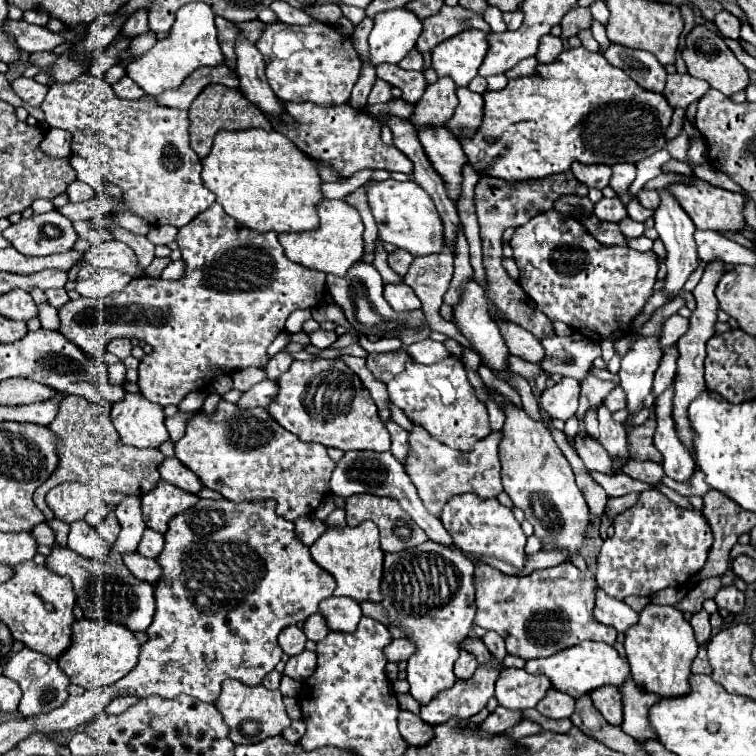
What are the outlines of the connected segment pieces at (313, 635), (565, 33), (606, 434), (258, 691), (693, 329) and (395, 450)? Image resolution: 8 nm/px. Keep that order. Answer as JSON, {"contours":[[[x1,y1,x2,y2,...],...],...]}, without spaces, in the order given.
{"contours":[[[314,613,312,617,308,617,304,621,304,627,302,629,304,629,306,637,312,639,312,641,322,641,330,633,330,629,326,625,326,619,320,613]],[[574,7,572,11,568,11,560,23,562,27,562,37,568,39,572,35,576,35,582,29,590,29,592,27,592,13,586,7]],[[600,405,598,407,598,421,600,421,600,443,608,451,610,457,624,459,624,463,630,459,628,449,626,449,626,431,622,423,616,423,612,419,612,413]],[[228,679,222,683,222,691,218,701,214,703,216,709,222,713,224,723,228,725,230,741,234,745,254,745,268,737,280,735,286,727,290,727,290,717,282,703,280,691,270,691,262,685,256,687,244,687,236,683,236,679]],[[708,263,700,283,692,291,692,295,696,299,696,309,692,311,692,317,690,317,690,329,678,341,680,357,678,357,678,375,676,375,676,381,674,381,674,389,676,389,676,393,674,393,674,421,676,421,678,433,684,441,684,445,688,445,688,439,692,439,692,429,688,427,688,403,692,399,696,399,706,389,706,383,704,383,706,351,704,351,704,347,706,347,706,341,714,335,714,325,718,321,718,317,716,317,718,299,714,295,714,289,716,289,716,283,722,279,722,275,724,275,724,265,722,263]],[[394,421,392,423,386,423,386,429,390,431,390,437,392,437,390,453,396,455,396,459,400,459,400,463,406,463,406,455,408,455,408,433,400,425,396,425]]]}

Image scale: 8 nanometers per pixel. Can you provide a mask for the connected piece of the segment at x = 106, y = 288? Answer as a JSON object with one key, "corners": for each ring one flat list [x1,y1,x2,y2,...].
{"corners":[[98,269,90,279,86,281,76,281,76,291,82,297,92,297,92,299,102,299,114,293,120,293,122,287,130,283,128,275,120,275,120,271,112,269]]}

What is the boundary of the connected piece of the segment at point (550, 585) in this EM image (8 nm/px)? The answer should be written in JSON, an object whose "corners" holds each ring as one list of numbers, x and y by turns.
{"corners":[[568,561,558,567,534,571,528,577,508,577,488,565,476,565,474,587,474,625,500,633,510,655,518,655,528,661,556,655,558,651,574,647,584,639,602,641,608,645,616,643,616,631,594,619,598,589,594,575,590,571,580,571]]}

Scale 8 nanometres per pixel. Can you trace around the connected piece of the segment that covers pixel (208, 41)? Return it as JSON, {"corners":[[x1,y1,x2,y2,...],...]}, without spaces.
{"corners":[[188,3,176,13,176,23,170,29,170,37,158,41,148,53,140,55,126,67,126,75,136,81,148,95,160,95,166,89,176,89,182,81,200,67,216,67,224,63,218,31,214,25,214,13,204,3]]}

